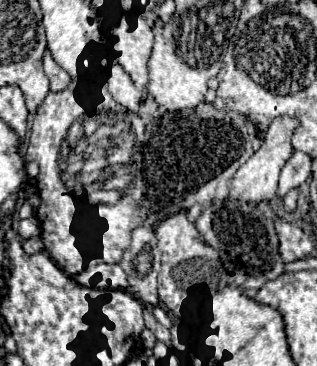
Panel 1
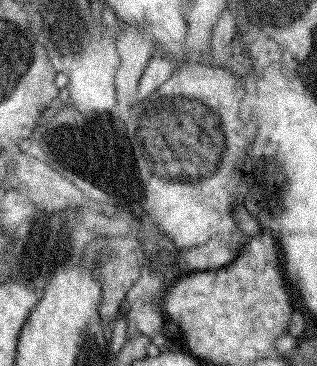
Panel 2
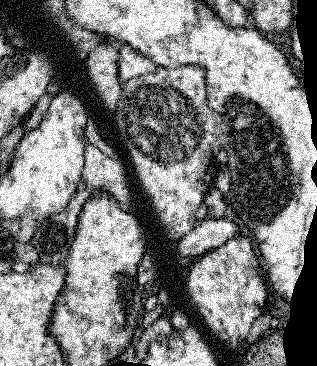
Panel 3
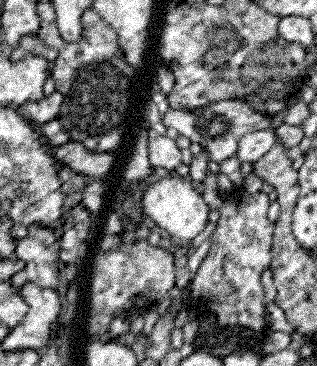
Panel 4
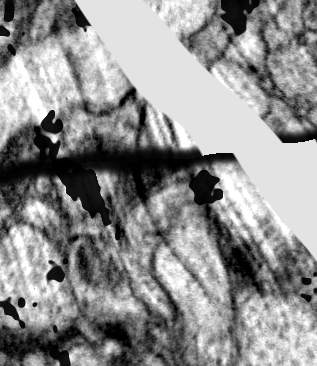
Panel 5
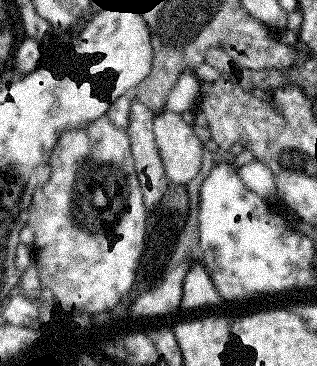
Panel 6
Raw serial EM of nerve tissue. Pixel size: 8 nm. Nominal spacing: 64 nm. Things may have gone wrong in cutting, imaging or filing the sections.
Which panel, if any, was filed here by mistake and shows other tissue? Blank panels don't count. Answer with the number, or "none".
4

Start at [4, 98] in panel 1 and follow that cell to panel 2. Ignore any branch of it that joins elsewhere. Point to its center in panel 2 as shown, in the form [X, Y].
[264, 51]

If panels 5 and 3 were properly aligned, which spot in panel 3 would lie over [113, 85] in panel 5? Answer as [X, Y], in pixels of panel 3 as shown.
[154, 42]

